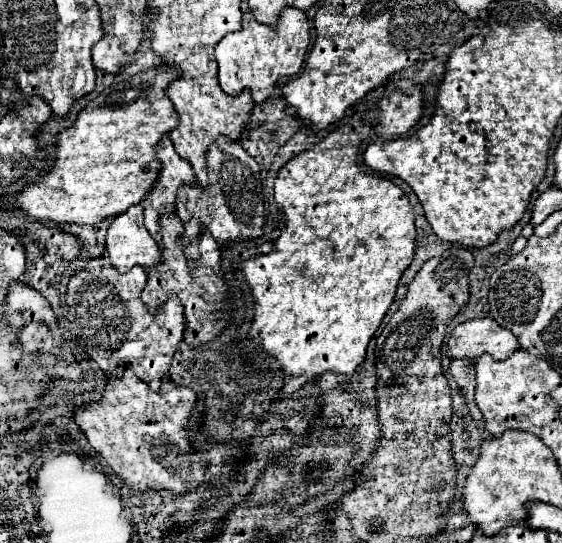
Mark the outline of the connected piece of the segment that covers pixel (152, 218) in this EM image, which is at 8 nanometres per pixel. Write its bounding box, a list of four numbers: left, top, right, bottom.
[141,136,197,248]

